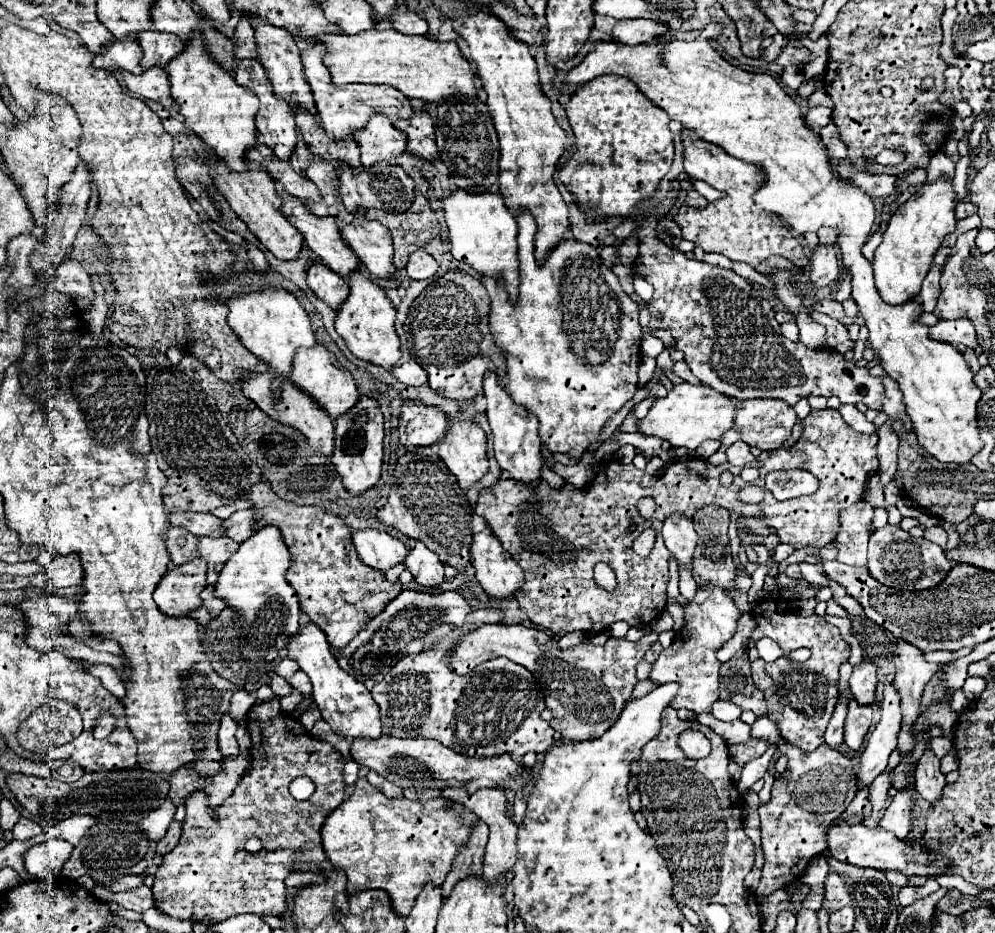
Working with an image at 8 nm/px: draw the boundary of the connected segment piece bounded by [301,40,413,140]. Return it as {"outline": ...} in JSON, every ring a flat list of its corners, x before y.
{"outline":[[307,40,307,46,301,52,305,76,307,76,307,82,311,84,311,92,313,92,315,106,317,106,317,112,321,118,321,126,333,140,345,140,345,138,353,136,353,132,367,126,367,122,373,114,383,114,391,120,403,120,403,118,413,116,413,102,409,98,405,98,401,92,393,90,391,86,385,86,385,84,333,86,331,74,329,74,327,66,323,64,323,56,325,56,325,46,321,46,319,42]]}

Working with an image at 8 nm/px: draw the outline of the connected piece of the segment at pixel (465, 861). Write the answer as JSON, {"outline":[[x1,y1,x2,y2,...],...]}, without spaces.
{"outline":[[477,822,469,842,465,844,465,850,461,850,461,854,457,854,457,862,451,870,451,874,447,876,447,880,441,886,441,896,447,898,453,890,453,886,465,878,481,878,481,870,483,870,483,850,487,844,487,836,489,836,489,828,485,826,485,822]]}

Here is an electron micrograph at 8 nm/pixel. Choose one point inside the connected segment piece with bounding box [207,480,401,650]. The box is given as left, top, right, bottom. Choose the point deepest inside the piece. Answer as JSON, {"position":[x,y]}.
{"position":[339,594]}

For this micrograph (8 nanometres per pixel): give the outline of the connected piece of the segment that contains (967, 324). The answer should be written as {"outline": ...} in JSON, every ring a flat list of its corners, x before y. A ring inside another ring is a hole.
{"outline":[[957,318,957,320,939,320,935,326,929,328,929,338,937,342,947,342,953,346,977,346,977,336,971,320]]}

